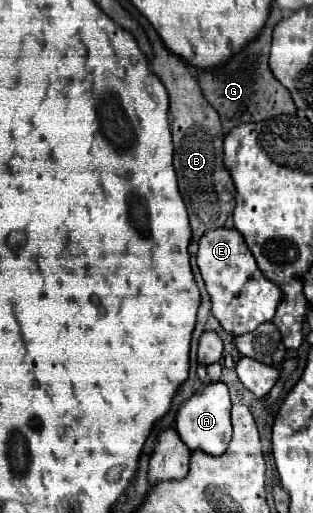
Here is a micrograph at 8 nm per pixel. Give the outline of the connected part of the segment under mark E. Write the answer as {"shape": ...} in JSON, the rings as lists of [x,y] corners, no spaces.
{"shape":[[[234,228],[208,230],[200,238],[196,264],[206,284],[206,292],[210,294],[212,314],[222,324],[222,328],[234,336],[252,332],[260,324],[270,322],[278,304],[284,300],[280,286],[260,272],[252,252],[244,244],[244,238]]]}

